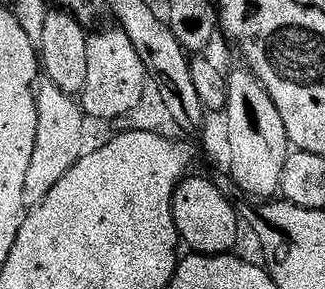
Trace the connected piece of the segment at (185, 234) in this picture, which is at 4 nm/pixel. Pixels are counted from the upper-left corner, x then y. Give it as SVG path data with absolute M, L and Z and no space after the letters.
M189 175L177 186L173 196L173 214L178 238L190 245L197 255L229 255L237 245L239 213L233 205L212 185L201 177Z

